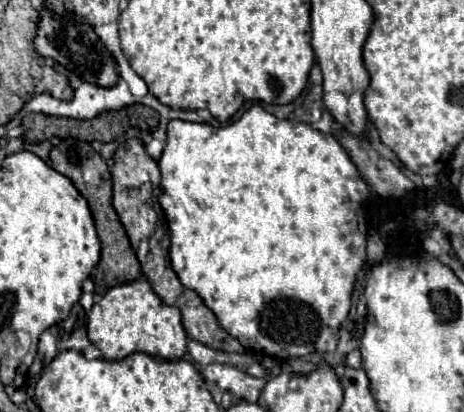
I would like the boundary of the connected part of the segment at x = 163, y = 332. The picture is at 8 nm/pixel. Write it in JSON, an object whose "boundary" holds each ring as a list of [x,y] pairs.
{"boundary":[[[147,281],[111,287],[103,301],[93,305],[87,323],[89,341],[101,349],[105,359],[123,359],[135,351],[161,359],[181,359],[187,353],[187,333],[177,307],[165,305]]]}

